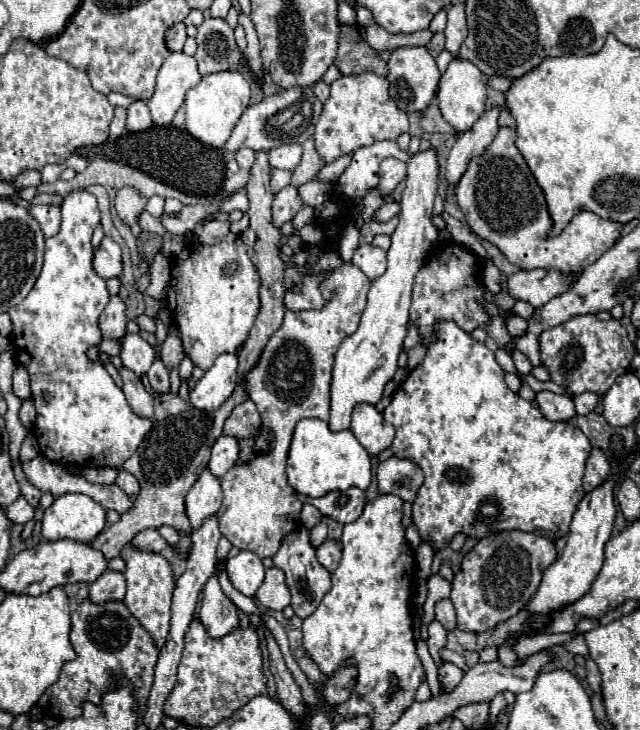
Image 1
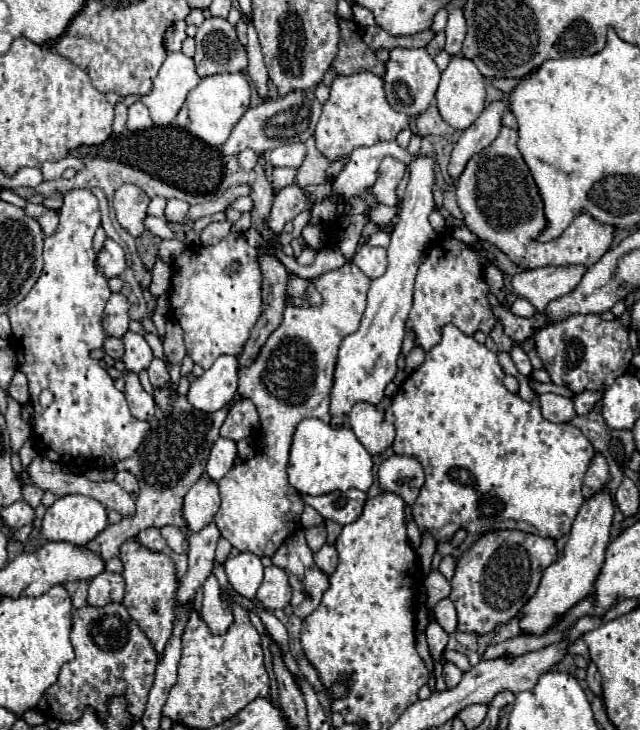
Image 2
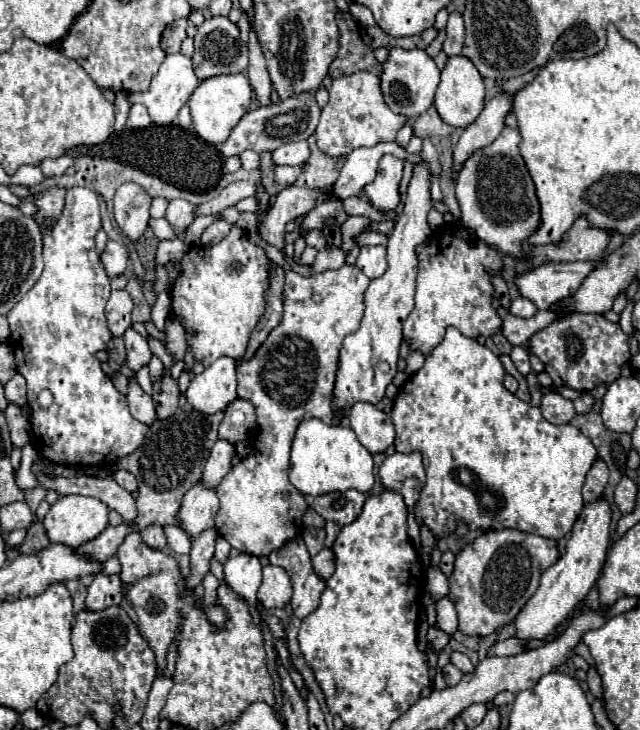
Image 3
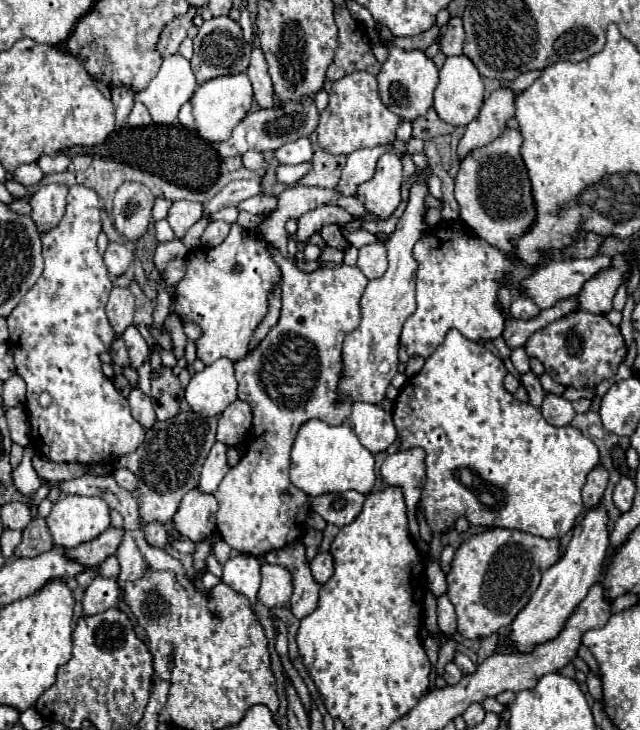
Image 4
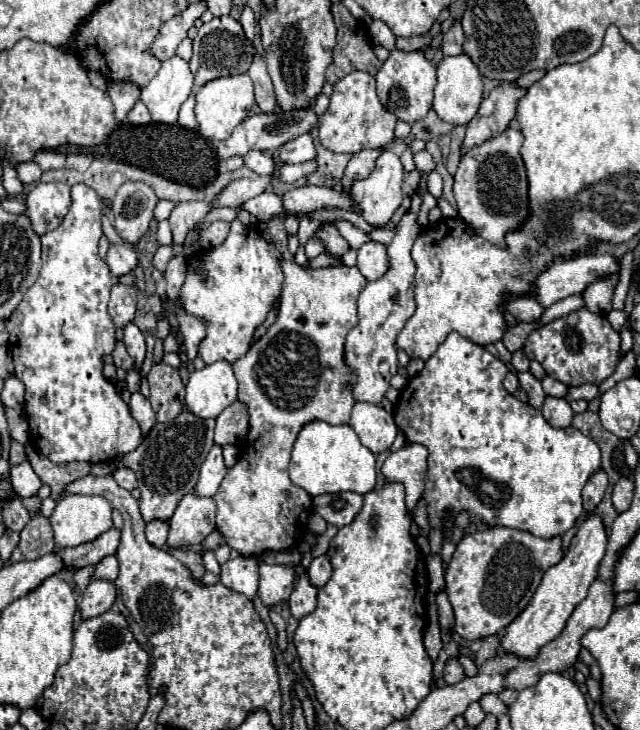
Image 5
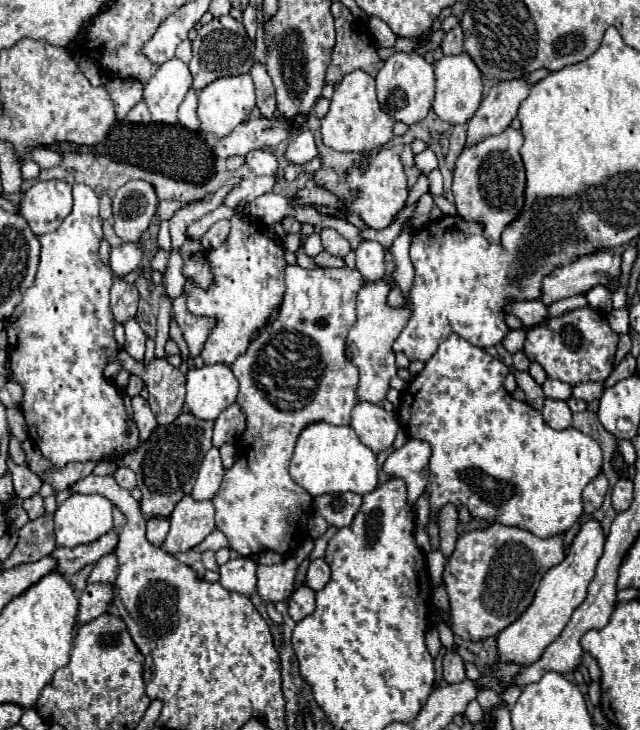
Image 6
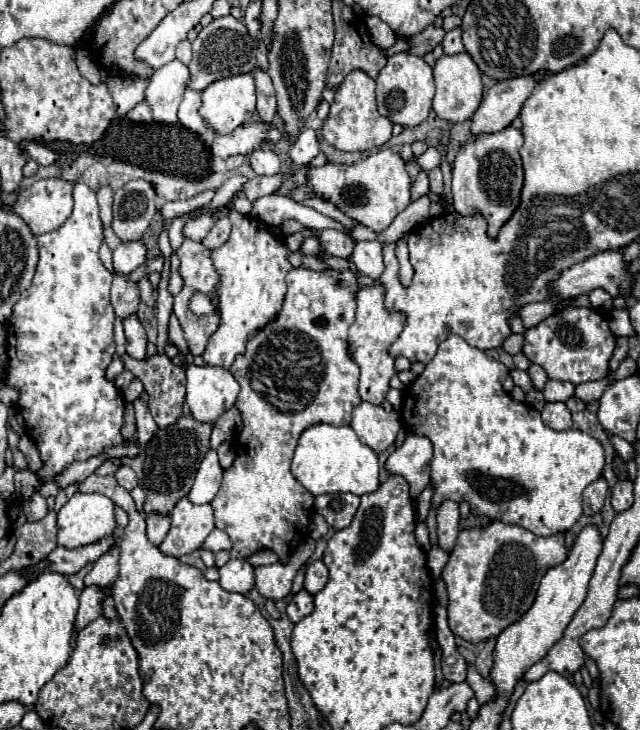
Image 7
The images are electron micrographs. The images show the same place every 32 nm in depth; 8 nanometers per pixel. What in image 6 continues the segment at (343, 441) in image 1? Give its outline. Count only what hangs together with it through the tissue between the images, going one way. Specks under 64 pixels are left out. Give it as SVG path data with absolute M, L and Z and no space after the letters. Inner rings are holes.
M326 422L310 424L302 430L290 462L290 476L312 496L354 492L368 494L378 486L376 454L364 446L350 426L332 426Z

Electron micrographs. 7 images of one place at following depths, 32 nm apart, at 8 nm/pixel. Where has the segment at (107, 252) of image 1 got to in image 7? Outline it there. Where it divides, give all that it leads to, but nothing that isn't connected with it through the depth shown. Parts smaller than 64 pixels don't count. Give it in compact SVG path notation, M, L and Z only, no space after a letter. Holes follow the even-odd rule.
M142 240L124 242L114 250L114 270L122 274L134 272L138 266L146 262L146 246Z

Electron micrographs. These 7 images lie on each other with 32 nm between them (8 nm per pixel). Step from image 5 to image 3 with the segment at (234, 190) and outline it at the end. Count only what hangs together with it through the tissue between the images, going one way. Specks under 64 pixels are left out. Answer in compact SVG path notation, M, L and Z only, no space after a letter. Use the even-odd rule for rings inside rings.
M240 180L240 182L232 182L228 184L220 196L216 196L210 202L204 202L198 206L198 214L200 216L208 216L208 214L218 214L220 210L228 208L228 206L236 206L236 202L240 202L242 198L248 196L256 196L256 188L258 182L256 180Z

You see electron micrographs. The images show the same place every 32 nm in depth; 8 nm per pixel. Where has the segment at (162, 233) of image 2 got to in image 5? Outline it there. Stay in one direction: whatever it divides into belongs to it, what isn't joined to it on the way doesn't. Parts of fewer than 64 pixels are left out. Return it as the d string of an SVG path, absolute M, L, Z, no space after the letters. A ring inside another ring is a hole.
M162 220L162 222L158 224L156 238L158 238L158 244L160 244L160 246L170 246L170 244L172 244L172 234L170 234L168 220Z

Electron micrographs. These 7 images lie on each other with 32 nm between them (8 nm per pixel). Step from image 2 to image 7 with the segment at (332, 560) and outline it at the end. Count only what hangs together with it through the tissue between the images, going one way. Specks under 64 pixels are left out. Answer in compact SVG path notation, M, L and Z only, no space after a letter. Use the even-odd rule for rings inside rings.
M316 560L312 562L308 568L306 568L306 578L304 578L304 590L308 594L318 594L324 584L328 580L328 568L324 566L322 560Z

